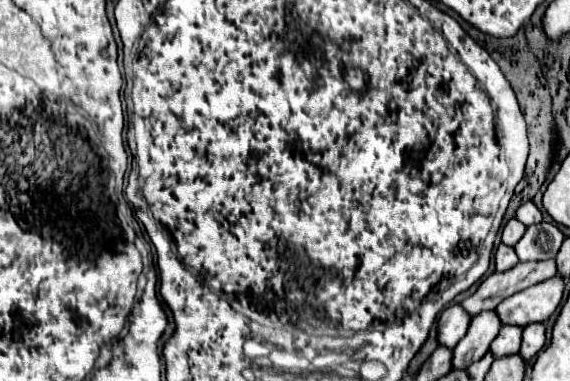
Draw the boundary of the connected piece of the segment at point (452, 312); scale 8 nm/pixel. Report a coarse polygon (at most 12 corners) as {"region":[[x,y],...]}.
{"region":[[460,305],[438,319],[438,345],[454,349],[470,317]]}

